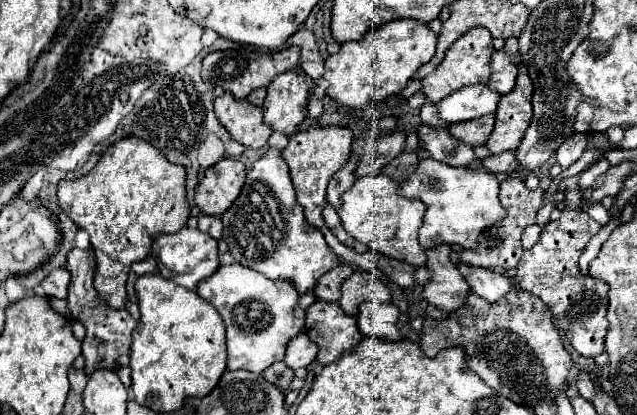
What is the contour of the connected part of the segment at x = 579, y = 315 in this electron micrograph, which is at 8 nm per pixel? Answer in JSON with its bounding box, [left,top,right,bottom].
[513,211,609,357]

